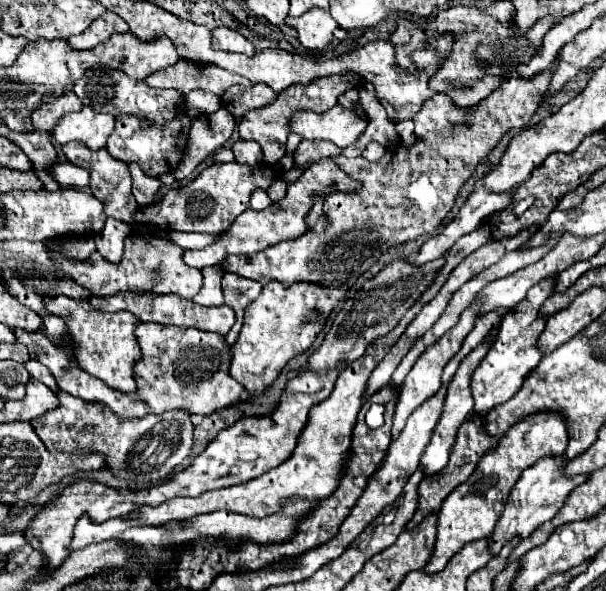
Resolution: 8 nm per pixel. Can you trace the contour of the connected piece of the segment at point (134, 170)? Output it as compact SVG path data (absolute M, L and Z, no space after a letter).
M135 163L129 165L129 173L131 173L131 179L133 179L133 197L137 199L137 203L149 205L151 201L155 201L155 193L161 187L159 179L145 175L143 169L139 169L139 165L135 165Z

